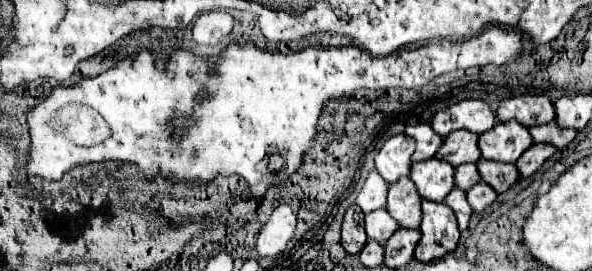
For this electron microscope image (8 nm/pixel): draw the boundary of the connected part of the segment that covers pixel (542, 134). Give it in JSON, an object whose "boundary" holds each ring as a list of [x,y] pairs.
{"boundary":[[[554,122],[542,124],[542,126],[532,126],[528,130],[530,130],[530,136],[532,136],[534,142],[546,142],[546,144],[552,144],[556,148],[568,146],[576,136],[576,130],[558,128]]]}

